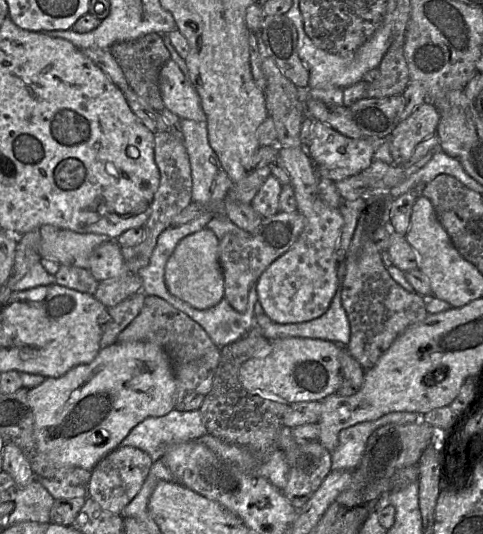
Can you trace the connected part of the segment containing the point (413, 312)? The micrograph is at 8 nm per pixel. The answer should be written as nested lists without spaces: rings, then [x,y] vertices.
[[[390,192],[371,193],[364,198],[352,241],[345,256],[346,273],[341,284],[341,300],[351,331],[346,348],[365,371],[376,364],[408,326],[423,320],[428,314],[424,297],[406,291],[393,280],[373,241],[374,232],[380,226],[388,225],[393,201]]]

